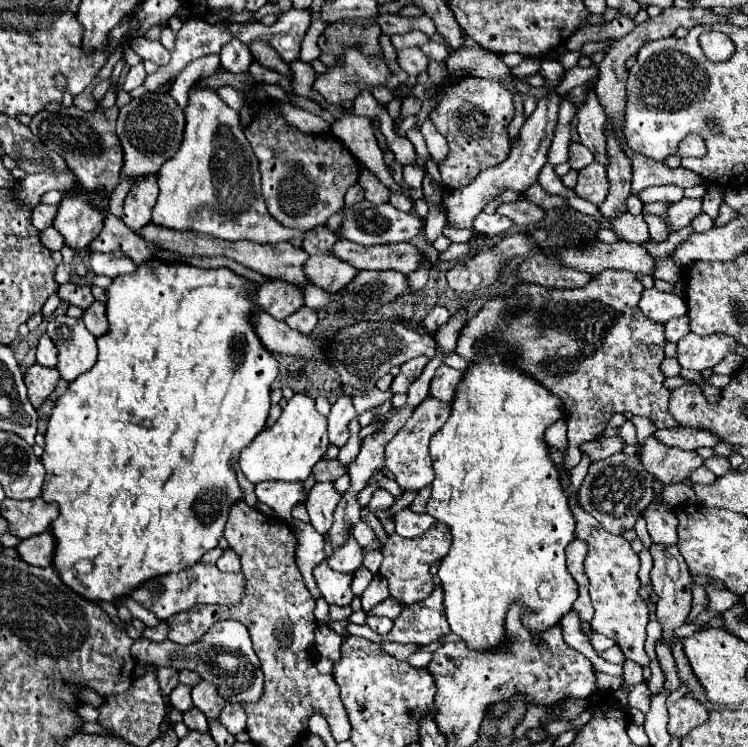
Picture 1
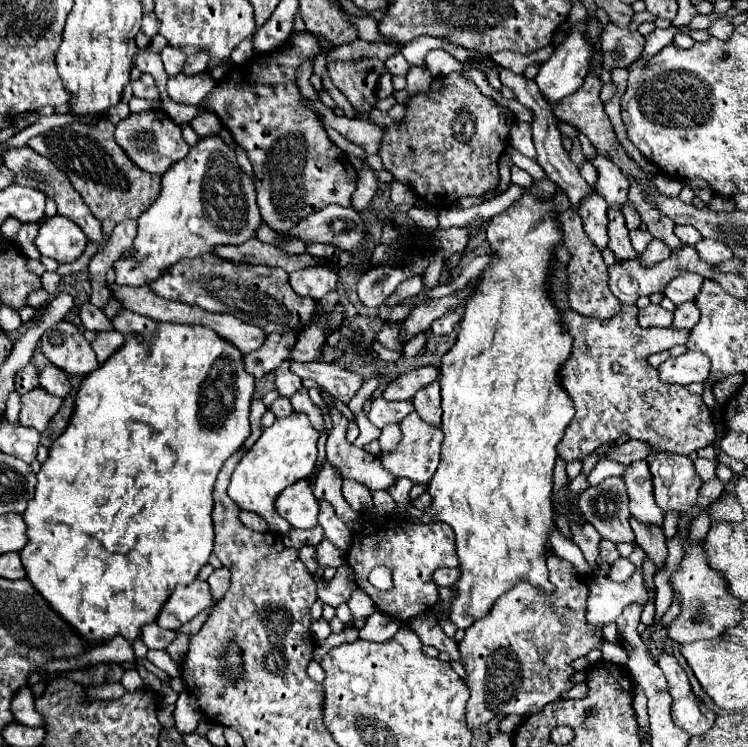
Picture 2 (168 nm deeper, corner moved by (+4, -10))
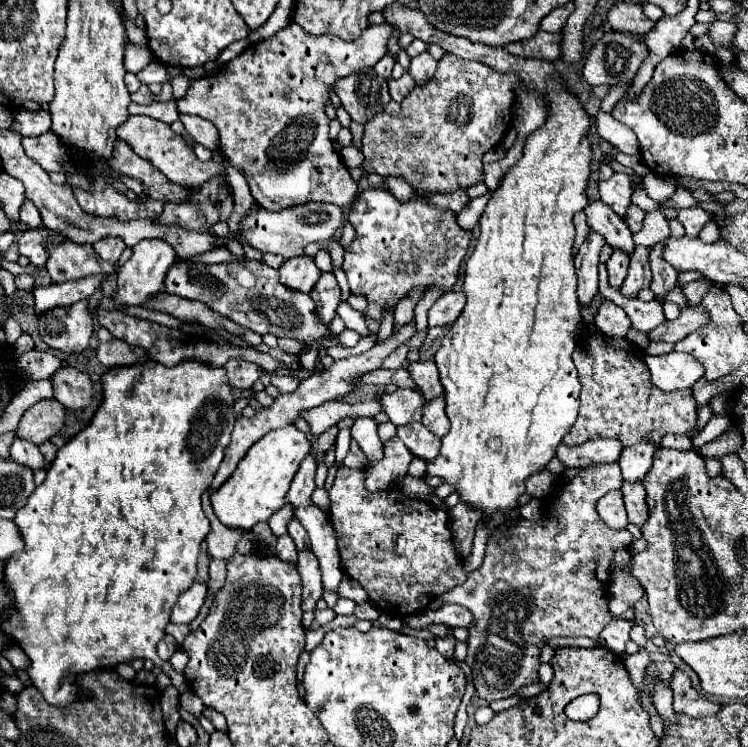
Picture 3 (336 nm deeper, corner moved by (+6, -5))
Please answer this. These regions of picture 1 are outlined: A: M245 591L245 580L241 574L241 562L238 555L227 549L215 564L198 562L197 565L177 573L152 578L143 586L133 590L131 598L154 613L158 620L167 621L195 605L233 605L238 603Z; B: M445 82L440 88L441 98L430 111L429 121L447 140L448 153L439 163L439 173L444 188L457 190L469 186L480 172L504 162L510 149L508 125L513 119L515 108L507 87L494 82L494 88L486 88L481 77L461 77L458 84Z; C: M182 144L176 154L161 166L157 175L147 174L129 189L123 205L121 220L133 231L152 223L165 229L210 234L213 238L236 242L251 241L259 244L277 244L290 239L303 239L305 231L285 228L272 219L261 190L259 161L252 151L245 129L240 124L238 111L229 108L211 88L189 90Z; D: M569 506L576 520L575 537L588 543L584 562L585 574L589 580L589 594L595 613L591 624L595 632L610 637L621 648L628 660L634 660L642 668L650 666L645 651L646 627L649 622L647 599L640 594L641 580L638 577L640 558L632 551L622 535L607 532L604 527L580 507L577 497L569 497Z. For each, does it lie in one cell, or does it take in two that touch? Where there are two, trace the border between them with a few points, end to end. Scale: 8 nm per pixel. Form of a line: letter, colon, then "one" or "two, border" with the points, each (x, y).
A: two, border (214, 565), (221, 571), (240, 572)
B: one
C: two, border (157, 175), (156, 189), (158, 191), (150, 213), (150, 222)
D: one

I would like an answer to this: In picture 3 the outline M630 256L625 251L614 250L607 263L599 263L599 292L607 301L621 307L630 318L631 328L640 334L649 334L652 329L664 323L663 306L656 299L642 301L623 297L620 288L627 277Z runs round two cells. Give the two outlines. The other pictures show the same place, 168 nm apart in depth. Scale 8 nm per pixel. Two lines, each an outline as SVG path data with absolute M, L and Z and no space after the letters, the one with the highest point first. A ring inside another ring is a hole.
M614 250L612 256L608 259L607 283L612 290L620 290L627 277L629 269L630 256L625 251Z
M599 263L599 292L607 301L612 301L621 307L630 318L631 328L640 334L649 334L652 329L664 323L663 306L656 299L642 301L637 298L623 297L620 290L612 290L607 283L607 268L604 263Z

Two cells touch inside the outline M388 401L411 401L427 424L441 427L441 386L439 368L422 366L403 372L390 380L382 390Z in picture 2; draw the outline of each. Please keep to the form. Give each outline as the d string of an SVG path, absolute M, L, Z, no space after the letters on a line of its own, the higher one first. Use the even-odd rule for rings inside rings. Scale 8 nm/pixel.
M422 366L403 372L390 380L382 390L382 398L388 401L411 401L421 388L439 379L439 368Z
M440 379L421 388L419 392L416 392L411 402L415 411L424 421L427 421L427 424L441 427L443 410L441 408Z

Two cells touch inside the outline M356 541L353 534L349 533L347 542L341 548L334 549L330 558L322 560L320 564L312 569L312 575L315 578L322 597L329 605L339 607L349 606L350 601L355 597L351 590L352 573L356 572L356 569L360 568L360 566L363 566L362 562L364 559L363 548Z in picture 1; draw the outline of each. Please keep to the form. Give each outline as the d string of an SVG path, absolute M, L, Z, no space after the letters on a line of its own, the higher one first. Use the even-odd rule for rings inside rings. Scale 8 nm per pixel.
M349 533L347 542L339 549L334 549L333 554L327 562L333 570L344 573L354 573L356 569L363 566L363 548L356 542L353 534Z
M324 559L312 569L312 575L325 602L339 607L350 605L355 597L351 590L352 573L333 570Z

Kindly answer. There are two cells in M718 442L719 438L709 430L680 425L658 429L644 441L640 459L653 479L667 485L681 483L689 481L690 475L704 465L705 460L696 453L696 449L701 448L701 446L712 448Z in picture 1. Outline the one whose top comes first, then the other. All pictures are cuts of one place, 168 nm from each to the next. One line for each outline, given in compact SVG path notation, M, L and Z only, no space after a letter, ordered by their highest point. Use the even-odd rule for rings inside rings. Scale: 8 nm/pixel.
M680 425L658 429L651 437L660 442L661 445L688 451L696 451L701 446L712 448L719 442L719 438L712 431Z
M653 437L644 441L640 459L653 479L667 485L689 481L690 475L705 462L696 451L661 445Z

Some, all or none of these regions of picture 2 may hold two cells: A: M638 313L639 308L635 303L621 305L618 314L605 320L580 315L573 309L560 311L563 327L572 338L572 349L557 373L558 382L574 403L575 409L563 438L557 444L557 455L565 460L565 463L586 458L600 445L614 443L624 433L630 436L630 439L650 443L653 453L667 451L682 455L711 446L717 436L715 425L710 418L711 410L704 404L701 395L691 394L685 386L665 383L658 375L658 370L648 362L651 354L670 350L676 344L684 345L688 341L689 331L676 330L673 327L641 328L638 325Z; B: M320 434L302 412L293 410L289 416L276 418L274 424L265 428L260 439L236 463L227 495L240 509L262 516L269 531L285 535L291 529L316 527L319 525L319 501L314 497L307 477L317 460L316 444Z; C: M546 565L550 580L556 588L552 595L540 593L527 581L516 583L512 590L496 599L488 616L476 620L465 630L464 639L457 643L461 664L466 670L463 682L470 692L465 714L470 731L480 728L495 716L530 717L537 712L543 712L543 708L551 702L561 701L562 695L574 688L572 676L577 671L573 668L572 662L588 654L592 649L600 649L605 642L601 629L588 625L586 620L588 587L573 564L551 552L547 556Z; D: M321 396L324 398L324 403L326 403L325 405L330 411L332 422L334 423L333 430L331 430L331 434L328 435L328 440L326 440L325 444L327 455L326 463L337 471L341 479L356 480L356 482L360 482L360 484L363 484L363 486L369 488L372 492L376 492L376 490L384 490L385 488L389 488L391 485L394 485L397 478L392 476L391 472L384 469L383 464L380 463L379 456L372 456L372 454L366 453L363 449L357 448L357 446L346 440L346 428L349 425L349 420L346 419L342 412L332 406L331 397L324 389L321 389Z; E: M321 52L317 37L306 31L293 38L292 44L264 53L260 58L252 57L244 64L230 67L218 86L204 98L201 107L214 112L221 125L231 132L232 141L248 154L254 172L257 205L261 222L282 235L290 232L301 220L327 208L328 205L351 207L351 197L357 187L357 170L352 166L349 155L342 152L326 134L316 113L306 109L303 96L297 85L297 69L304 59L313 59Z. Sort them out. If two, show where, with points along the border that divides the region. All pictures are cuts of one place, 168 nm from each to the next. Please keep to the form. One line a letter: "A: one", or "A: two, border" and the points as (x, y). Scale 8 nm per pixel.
A: one
B: two, border (306, 479), (303, 478), (288, 485), (274, 501), (274, 509), (291, 528)
C: one
D: one
E: one

